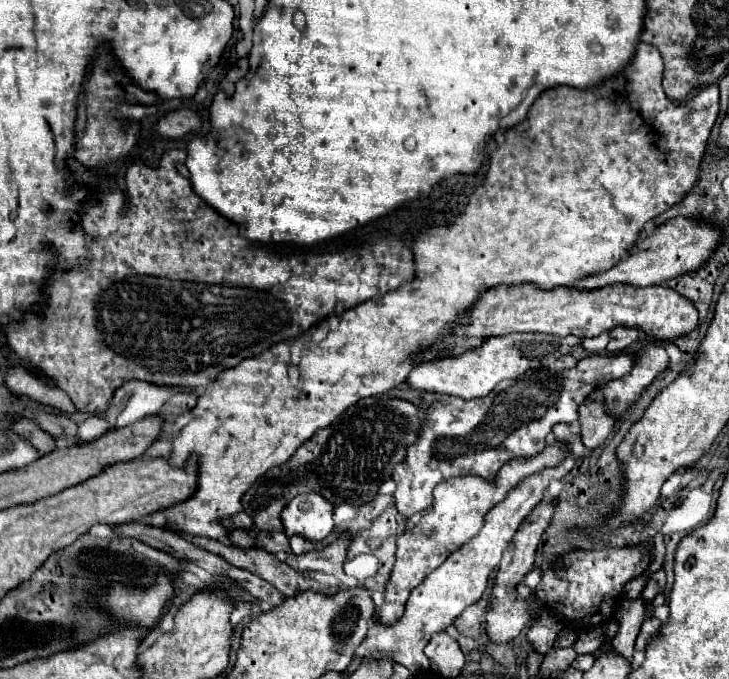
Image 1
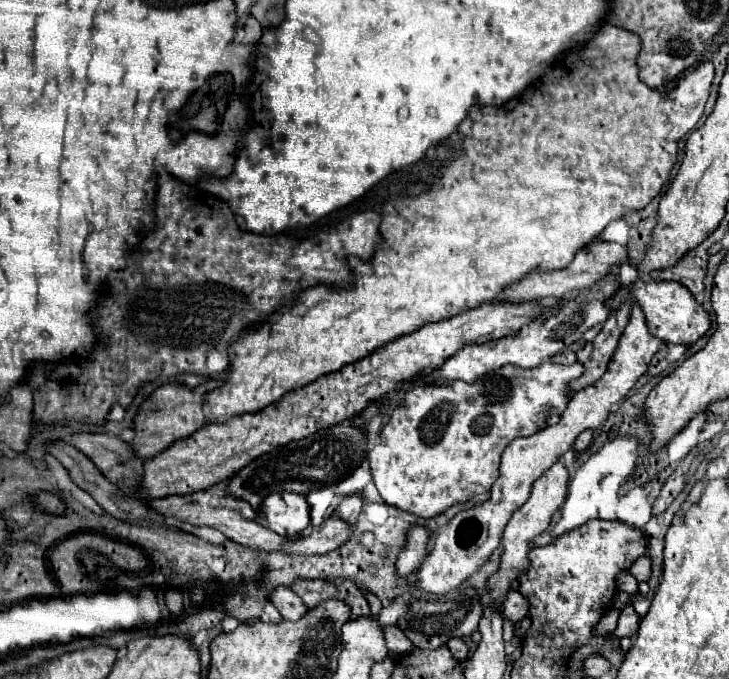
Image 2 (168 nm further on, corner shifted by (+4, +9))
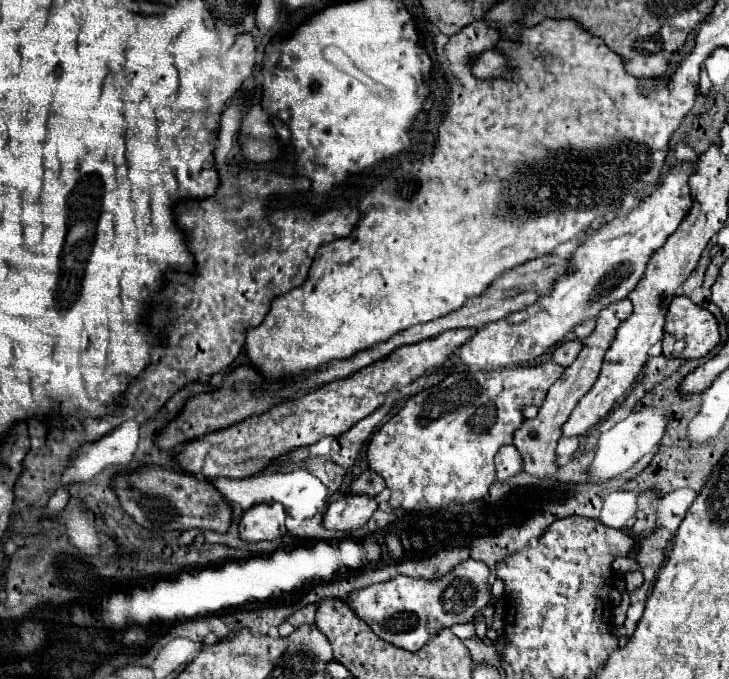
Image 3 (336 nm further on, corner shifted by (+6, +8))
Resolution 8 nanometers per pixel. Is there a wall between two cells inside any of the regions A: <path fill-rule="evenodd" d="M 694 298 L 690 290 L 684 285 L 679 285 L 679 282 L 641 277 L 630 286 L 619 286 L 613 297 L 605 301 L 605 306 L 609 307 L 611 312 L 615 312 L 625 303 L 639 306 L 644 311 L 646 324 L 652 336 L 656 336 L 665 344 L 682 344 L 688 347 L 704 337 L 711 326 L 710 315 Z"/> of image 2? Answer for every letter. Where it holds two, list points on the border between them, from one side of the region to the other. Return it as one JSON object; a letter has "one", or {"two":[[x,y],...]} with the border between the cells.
{"A":"one"}

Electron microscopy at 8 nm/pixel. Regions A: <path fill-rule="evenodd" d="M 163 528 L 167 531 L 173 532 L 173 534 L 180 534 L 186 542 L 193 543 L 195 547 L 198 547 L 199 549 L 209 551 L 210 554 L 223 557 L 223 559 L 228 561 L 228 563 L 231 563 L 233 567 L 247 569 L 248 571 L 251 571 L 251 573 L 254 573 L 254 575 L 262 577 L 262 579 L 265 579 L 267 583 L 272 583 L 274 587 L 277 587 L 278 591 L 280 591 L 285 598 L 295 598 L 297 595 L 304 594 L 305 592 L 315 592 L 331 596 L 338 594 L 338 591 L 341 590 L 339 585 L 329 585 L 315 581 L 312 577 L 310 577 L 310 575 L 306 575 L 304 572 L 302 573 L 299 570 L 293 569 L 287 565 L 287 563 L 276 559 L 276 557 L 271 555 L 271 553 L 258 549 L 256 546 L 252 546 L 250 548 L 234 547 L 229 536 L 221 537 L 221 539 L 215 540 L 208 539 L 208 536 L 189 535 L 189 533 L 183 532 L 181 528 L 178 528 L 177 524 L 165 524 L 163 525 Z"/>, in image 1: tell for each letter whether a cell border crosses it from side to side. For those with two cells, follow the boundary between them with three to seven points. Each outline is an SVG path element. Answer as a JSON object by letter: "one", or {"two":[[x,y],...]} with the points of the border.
{"A":"one"}

